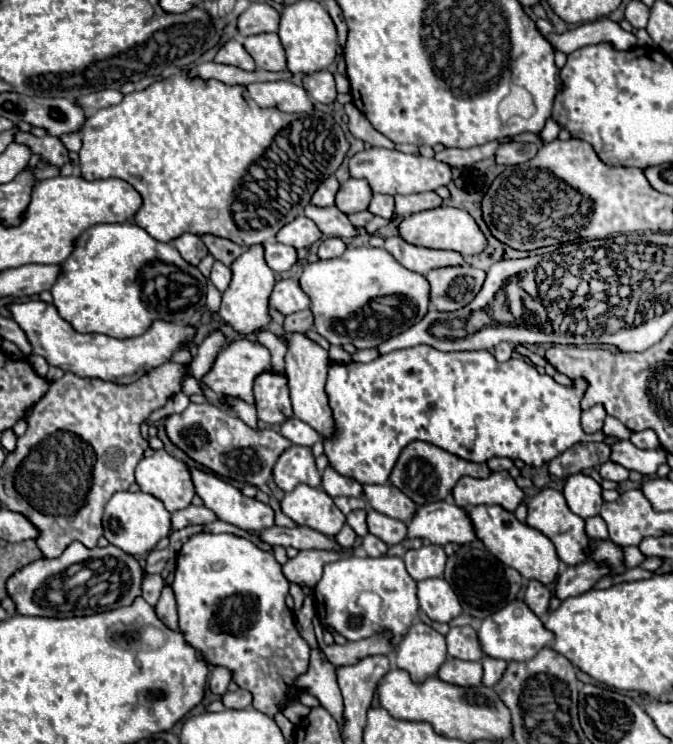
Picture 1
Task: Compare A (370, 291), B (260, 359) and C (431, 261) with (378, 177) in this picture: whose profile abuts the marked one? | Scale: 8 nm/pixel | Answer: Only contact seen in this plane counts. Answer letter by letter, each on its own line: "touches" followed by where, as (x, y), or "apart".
A: apart
B: apart
C: apart

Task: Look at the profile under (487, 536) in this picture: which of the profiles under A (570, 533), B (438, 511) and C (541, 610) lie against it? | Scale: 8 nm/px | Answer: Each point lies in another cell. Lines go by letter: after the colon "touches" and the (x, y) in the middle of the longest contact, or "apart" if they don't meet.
A: touches (548, 539)
B: touches (471, 524)
C: touches (538, 581)

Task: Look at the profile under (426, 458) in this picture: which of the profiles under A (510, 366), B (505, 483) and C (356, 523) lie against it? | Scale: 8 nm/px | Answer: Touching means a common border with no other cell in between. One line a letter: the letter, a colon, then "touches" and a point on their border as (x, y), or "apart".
A: touches (438, 447)
B: touches (468, 475)
C: apart

